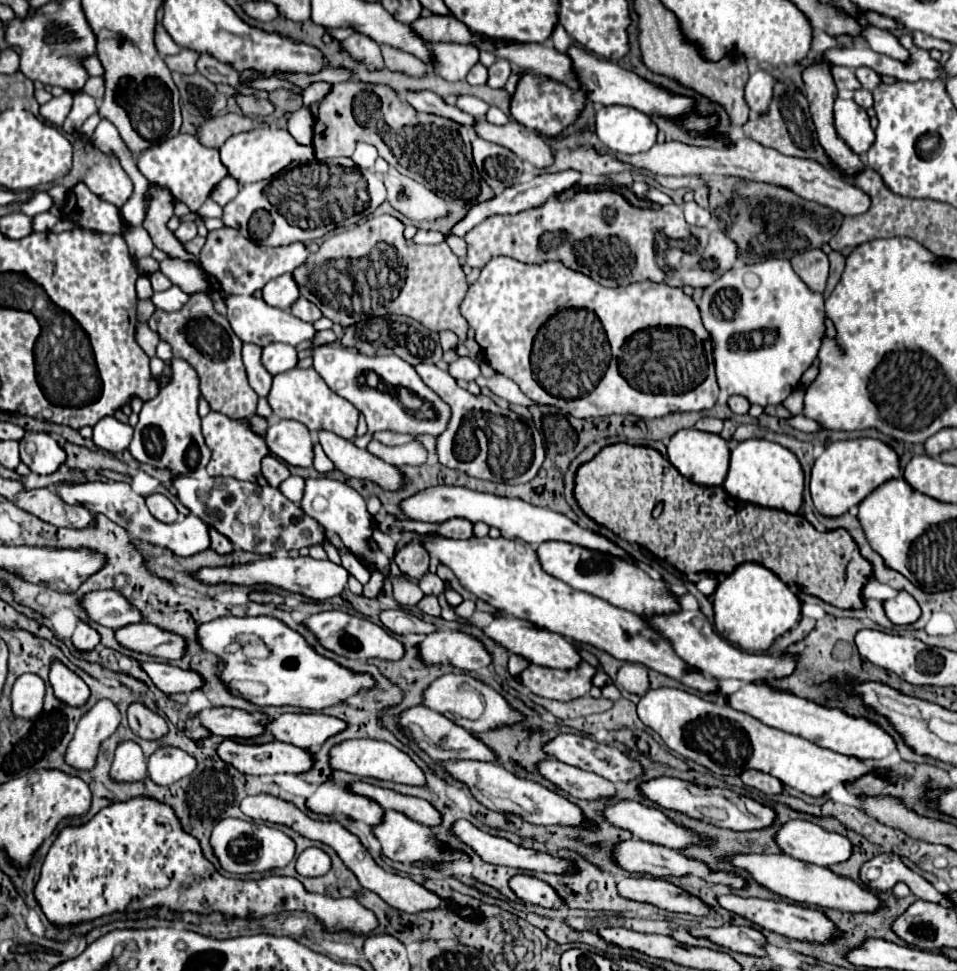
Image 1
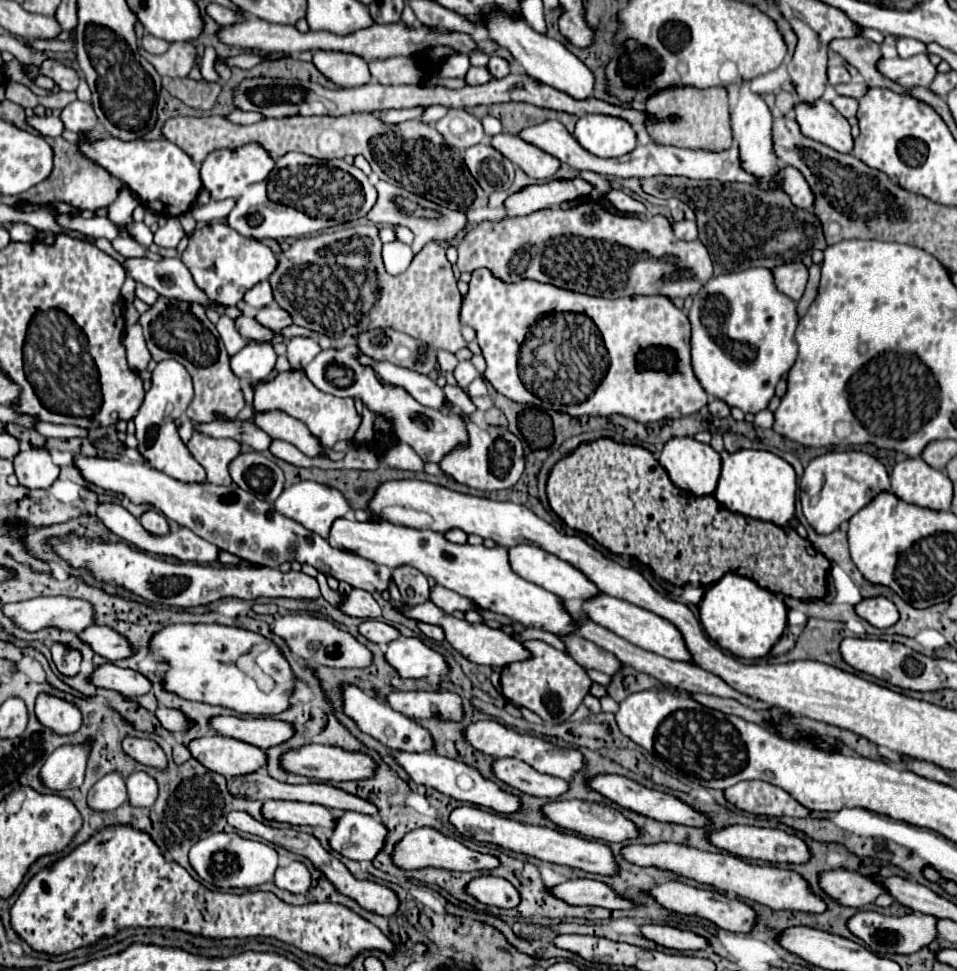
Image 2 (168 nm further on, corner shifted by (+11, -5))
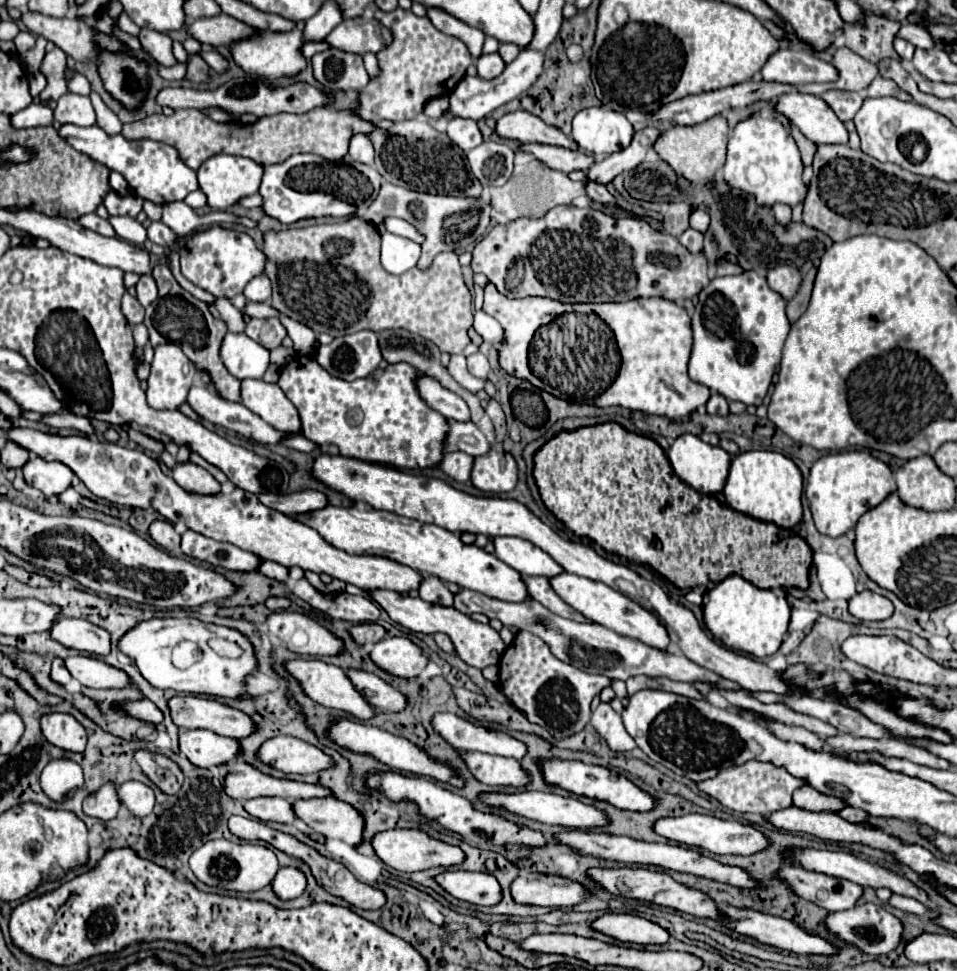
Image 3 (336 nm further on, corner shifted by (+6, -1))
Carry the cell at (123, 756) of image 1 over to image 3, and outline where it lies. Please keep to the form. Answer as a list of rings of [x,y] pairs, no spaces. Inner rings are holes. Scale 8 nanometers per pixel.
[[[105,784],[95,794],[89,794],[83,800],[83,812],[87,816],[99,818],[99,820],[113,820],[121,808],[121,802],[117,802],[117,788],[113,784]]]

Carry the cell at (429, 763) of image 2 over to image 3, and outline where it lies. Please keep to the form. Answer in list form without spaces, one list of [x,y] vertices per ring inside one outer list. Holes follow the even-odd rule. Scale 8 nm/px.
[[[335,718],[331,722],[331,728],[327,732],[327,736],[341,748],[345,750],[351,750],[355,754],[369,754],[373,756],[375,760],[387,764],[389,768],[393,770],[401,770],[401,772],[411,772],[411,774],[417,774],[417,776],[431,776],[435,780],[441,780],[441,782],[451,782],[453,786],[463,786],[463,780],[455,776],[453,768],[449,766],[443,766],[439,762],[433,762],[427,754],[421,754],[421,750],[417,750],[417,746],[413,746],[409,740],[405,738],[399,738],[395,734],[389,734],[377,726],[369,726],[369,724],[361,724],[361,722],[355,722],[355,720],[347,720],[347,718]]]

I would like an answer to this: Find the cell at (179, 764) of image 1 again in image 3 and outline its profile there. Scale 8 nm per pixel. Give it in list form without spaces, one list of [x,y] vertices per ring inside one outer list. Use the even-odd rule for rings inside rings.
[[[141,782],[121,784],[121,788],[117,790],[117,796],[119,796],[119,802],[129,808],[131,816],[145,818],[153,812],[153,806],[155,806],[153,790]]]

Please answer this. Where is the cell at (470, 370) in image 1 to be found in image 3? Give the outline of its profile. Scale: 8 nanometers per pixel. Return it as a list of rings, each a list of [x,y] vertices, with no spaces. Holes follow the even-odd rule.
[[[475,352],[475,354],[467,356],[467,368],[473,376],[485,380],[487,374],[489,374],[489,360],[481,352]]]

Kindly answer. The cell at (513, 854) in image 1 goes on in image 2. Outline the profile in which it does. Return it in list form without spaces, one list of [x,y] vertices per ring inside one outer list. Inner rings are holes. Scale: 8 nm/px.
[[[418,828],[404,836],[404,840],[394,848],[394,864],[404,870],[412,868],[446,868],[446,870],[494,870],[500,866],[500,860],[492,854],[482,854],[466,848],[462,842],[444,836],[436,828]]]

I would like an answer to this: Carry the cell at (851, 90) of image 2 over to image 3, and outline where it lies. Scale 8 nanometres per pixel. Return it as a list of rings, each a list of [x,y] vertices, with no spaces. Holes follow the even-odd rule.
[[[881,76],[871,82],[871,86],[867,88],[867,96],[893,96],[897,100],[913,102],[911,94],[905,94],[893,80],[887,80],[887,78],[881,78]]]

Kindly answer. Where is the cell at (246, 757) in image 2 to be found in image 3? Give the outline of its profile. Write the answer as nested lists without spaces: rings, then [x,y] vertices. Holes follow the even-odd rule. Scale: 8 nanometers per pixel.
[[[181,730],[179,750],[197,768],[213,768],[237,756],[239,740],[213,734],[211,730]]]

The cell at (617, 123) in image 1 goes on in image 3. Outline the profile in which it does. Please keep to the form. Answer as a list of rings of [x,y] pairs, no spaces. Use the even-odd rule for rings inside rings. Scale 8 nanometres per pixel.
[[[585,108],[575,114],[571,136],[581,150],[605,158],[629,146],[633,126],[621,112]]]

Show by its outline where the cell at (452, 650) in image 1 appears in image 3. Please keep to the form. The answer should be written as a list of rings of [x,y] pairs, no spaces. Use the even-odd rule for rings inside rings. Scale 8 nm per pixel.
[[[385,636],[371,648],[369,656],[377,668],[405,680],[415,678],[429,662],[423,650],[405,636],[401,638]]]

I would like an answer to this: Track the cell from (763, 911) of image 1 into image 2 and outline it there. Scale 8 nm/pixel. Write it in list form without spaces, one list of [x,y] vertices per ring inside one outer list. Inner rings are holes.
[[[666,882],[666,884],[660,884],[660,886],[652,888],[650,894],[658,900],[658,904],[662,904],[668,910],[674,910],[674,912],[680,912],[680,914],[696,914],[700,918],[706,918],[706,920],[714,922],[716,926],[720,926],[724,930],[730,930],[730,932],[748,934],[758,924],[758,914],[752,906],[748,906],[746,902],[742,902],[738,898],[728,898],[726,894],[716,892],[716,890],[700,890],[700,888],[686,886],[682,882]]]

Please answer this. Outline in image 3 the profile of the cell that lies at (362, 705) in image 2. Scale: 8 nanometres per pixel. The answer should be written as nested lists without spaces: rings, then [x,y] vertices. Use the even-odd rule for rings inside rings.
[[[295,658],[295,660],[287,660],[285,662],[287,672],[301,684],[305,696],[309,696],[311,700],[329,706],[329,708],[337,708],[343,710],[359,720],[369,720],[373,716],[371,706],[361,698],[361,694],[357,694],[357,690],[353,690],[353,684],[349,682],[349,678],[345,678],[345,670],[339,666],[331,666],[319,660],[303,660],[303,658]]]

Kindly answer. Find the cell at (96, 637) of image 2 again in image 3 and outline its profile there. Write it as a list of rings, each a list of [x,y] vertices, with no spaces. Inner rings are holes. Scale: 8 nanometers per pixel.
[[[57,618],[49,630],[51,638],[67,648],[75,648],[79,652],[89,654],[109,654],[111,642],[109,632],[93,626],[89,620],[83,618]]]

